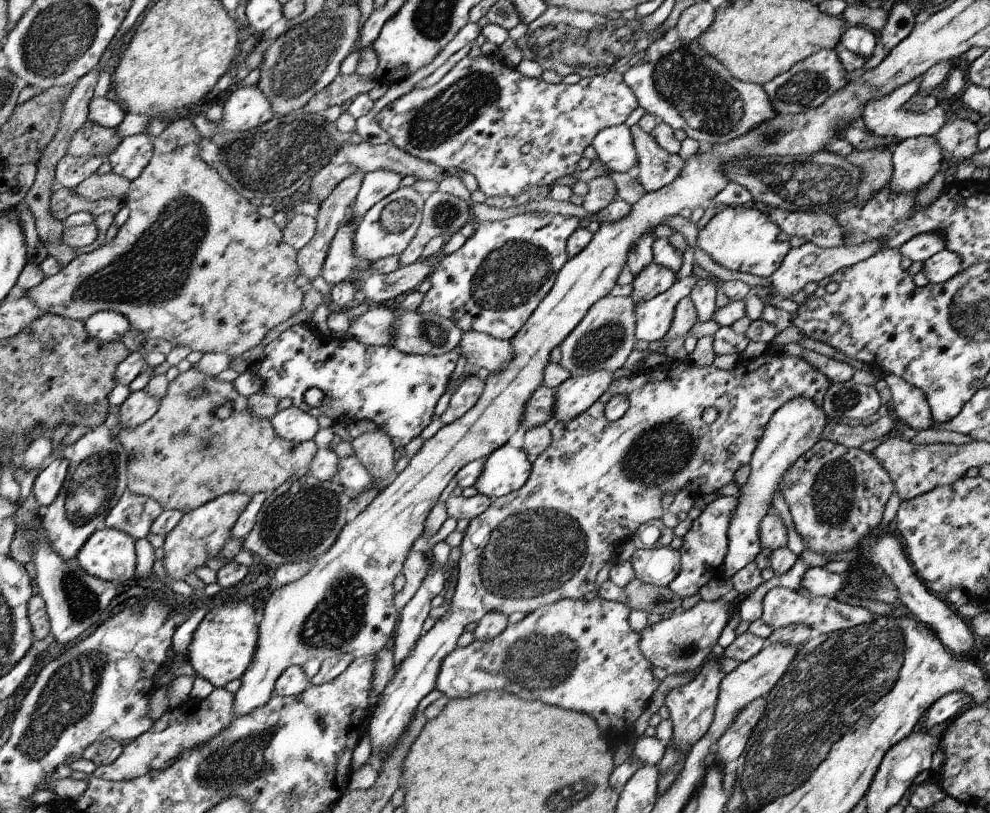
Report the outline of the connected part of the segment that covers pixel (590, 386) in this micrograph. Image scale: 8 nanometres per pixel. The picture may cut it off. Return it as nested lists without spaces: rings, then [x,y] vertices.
[[[611,370],[569,377],[553,388],[552,413],[556,423],[567,423],[587,411],[600,398],[612,380]]]

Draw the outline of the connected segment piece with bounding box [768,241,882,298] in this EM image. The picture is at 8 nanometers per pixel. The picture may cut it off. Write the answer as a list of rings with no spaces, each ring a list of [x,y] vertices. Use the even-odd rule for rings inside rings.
[[[878,241],[860,243],[859,245],[842,245],[839,247],[820,248],[814,243],[804,243],[800,247],[791,248],[788,254],[781,260],[780,266],[768,277],[772,280],[772,286],[776,294],[783,298],[790,298],[791,294],[802,290],[810,281],[818,282],[823,278],[833,275],[842,267],[849,267],[864,259],[870,258],[881,248]]]

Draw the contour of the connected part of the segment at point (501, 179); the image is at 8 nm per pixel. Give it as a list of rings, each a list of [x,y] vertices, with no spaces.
[[[468,55],[460,60],[439,82],[431,87],[414,87],[410,92],[385,106],[375,119],[380,123],[380,126],[390,134],[392,144],[405,150],[408,154],[412,154],[414,158],[433,162],[437,164],[439,168],[446,171],[448,168],[460,168],[463,172],[473,174],[478,181],[479,189],[486,194],[487,198],[503,196],[515,197],[526,192],[529,188],[532,188],[532,186],[548,186],[550,188],[558,178],[568,176],[568,174],[572,174],[578,170],[578,161],[582,158],[582,153],[586,150],[586,147],[591,144],[592,140],[594,140],[596,134],[605,128],[624,123],[628,115],[633,110],[636,110],[638,106],[637,98],[632,90],[628,88],[628,85],[625,84],[623,74],[615,71],[615,68],[612,68],[604,74],[593,77],[582,77],[578,83],[567,85],[564,83],[547,83],[541,77],[528,78],[516,71],[516,68],[512,69],[502,65],[495,57],[483,57],[480,55],[475,58],[470,58]]]

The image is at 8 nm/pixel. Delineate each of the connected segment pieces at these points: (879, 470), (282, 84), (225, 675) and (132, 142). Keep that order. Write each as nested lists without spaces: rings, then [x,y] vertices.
[[[824,439],[813,444],[810,450],[804,451],[804,454],[784,471],[779,488],[788,503],[794,528],[800,536],[808,540],[806,548],[820,554],[822,552],[838,554],[857,548],[857,542],[874,531],[882,522],[884,506],[894,490],[893,480],[887,470],[871,453]]]
[[[342,3],[331,11],[316,13],[272,39],[259,66],[261,75],[255,86],[269,99],[275,116],[284,117],[305,110],[317,93],[334,82],[342,61],[359,38],[360,16],[362,12],[358,3]]]
[[[251,599],[232,601],[214,606],[204,616],[193,633],[193,638],[184,656],[190,666],[194,668],[194,676],[205,678],[214,688],[220,688],[246,673],[247,668],[254,661],[256,645],[258,645],[259,640],[259,624],[256,624],[254,619],[256,612],[252,606]]]
[[[144,132],[123,138],[106,156],[106,162],[110,163],[112,173],[132,182],[147,168],[153,156],[154,138]]]

